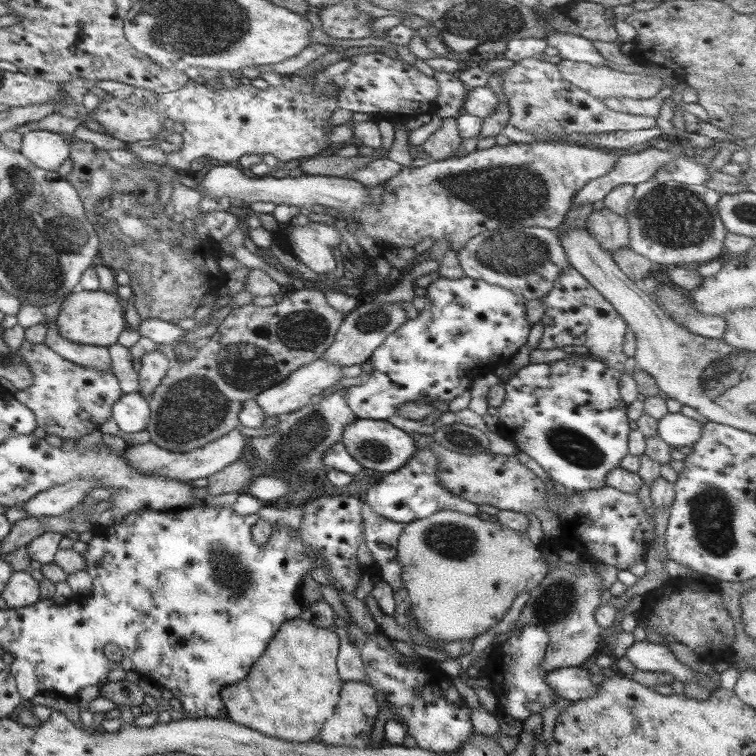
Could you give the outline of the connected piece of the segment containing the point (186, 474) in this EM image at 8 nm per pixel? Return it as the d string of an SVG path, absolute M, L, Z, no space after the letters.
M238 426L227 434L219 436L217 440L204 444L201 448L193 448L187 453L169 452L157 447L151 441L147 441L125 448L123 458L127 460L127 464L133 466L133 470L137 474L157 474L157 476L165 476L165 478L171 478L171 480L193 481L197 478L207 478L211 474L223 470L231 462L235 462L242 454L242 450L246 449L244 438L245 436L241 434Z

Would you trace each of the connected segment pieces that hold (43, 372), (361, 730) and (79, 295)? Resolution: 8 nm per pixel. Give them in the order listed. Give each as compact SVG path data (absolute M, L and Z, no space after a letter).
M23 340L17 353L33 374L33 384L12 393L13 398L33 413L35 426L43 428L46 434L75 441L99 430L99 426L110 417L112 404L122 395L111 370L99 373L93 368L77 366L63 360L43 343L32 344Z
M353 680L343 681L339 702L333 712L327 716L327 721L323 728L319 730L317 736L313 736L313 741L321 745L341 746L341 747L368 747L370 742L370 732L377 717L378 706L375 700L375 690L370 684L365 682L355 682Z
M76 289L70 292L61 302L55 319L57 332L61 338L93 346L111 346L117 343L117 336L125 328L124 306L121 300L113 293L107 293L101 289L86 291Z

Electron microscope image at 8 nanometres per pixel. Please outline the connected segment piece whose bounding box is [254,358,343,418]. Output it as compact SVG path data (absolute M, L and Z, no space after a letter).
M319 358L305 364L305 366L300 366L295 372L291 372L288 378L285 378L280 384L276 386L269 387L264 391L261 391L254 398L257 406L261 408L263 416L265 418L271 418L271 416L282 417L288 415L289 413L299 410L302 406L309 403L309 398L315 396L315 394L320 394L325 388L329 388L337 383L338 380L342 378L341 368L339 364L331 364L329 360L323 360Z

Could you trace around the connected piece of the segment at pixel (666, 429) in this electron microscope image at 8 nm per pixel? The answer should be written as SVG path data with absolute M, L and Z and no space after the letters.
M667 413L657 420L657 436L670 447L691 447L701 436L701 423L681 413Z

